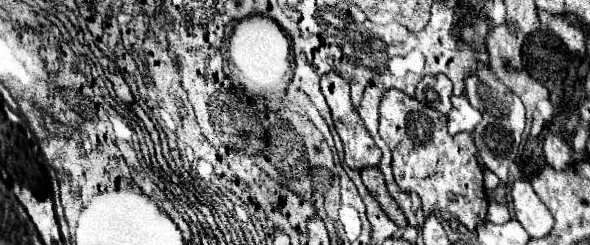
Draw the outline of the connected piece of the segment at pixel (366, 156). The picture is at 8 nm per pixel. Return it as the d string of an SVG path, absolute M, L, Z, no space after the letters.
M334 71L322 75L320 85L322 85L322 93L324 93L326 101L328 101L328 107L330 107L330 111L332 111L334 127L336 127L336 131L338 131L342 143L344 143L344 153L346 153L344 161L346 161L346 165L348 165L350 169L376 167L376 165L380 163L382 153L380 153L380 149L376 147L374 139L370 137L368 129L364 127L364 123L362 123L362 119L360 119L356 107L352 105L352 99L350 99L350 85L348 85L338 73L334 73Z

